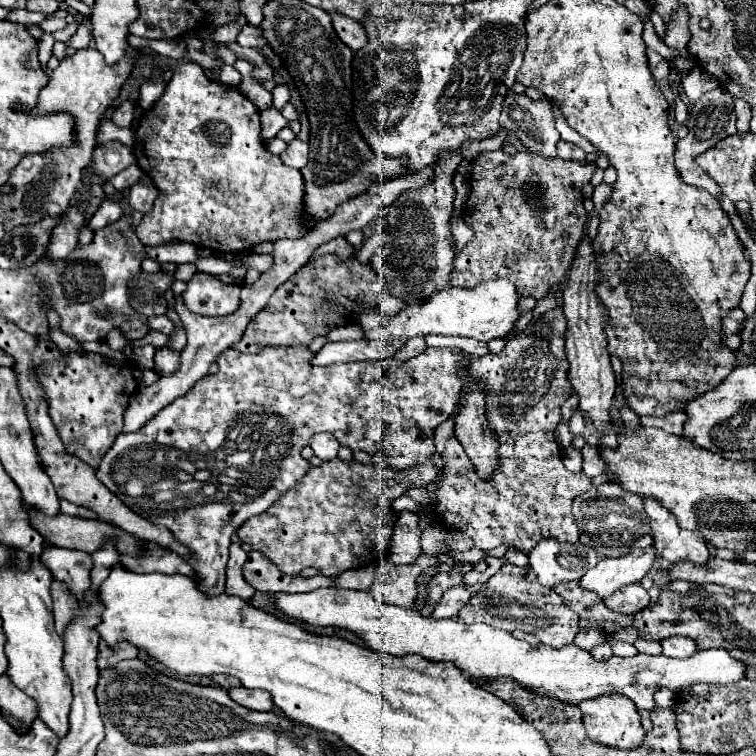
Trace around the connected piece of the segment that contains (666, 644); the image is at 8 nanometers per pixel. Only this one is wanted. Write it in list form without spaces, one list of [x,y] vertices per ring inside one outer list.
[[[687,636],[663,638],[661,646],[663,646],[663,654],[665,656],[673,656],[673,658],[687,658],[687,656],[693,656],[697,652],[695,640],[687,638]]]

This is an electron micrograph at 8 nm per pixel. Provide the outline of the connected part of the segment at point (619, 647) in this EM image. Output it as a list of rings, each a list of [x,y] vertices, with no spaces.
[[[613,641],[611,642],[611,647],[613,650],[613,654],[619,657],[630,657],[638,653],[633,644],[629,644],[626,642]]]

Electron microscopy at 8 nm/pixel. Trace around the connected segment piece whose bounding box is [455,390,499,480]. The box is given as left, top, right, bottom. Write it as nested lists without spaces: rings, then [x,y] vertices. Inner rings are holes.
[[[473,392],[463,396],[463,408],[455,416],[455,436],[465,448],[467,456],[473,460],[475,470],[483,480],[489,480],[491,472],[495,472],[497,462],[497,438],[489,428],[483,412],[485,394]]]

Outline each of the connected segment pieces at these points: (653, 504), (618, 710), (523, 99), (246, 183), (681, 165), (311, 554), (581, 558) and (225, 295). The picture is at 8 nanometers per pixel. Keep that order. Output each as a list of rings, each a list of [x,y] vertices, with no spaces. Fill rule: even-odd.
[[[645,500],[645,512],[651,518],[651,530],[653,530],[653,546],[657,554],[661,554],[669,562],[677,560],[693,560],[693,562],[707,562],[709,550],[697,532],[687,532],[679,528],[679,522],[671,512],[659,504],[659,500]]]
[[[597,696],[593,700],[585,700],[583,704],[579,704],[581,712],[583,712],[583,726],[587,732],[589,740],[595,740],[603,746],[609,748],[619,748],[619,750],[633,750],[643,746],[643,724],[641,724],[641,716],[635,708],[635,704],[631,704],[631,700],[627,700],[627,696]]]
[[[507,94],[501,112],[501,126],[511,130],[527,150],[545,158],[557,156],[555,144],[559,142],[559,132],[555,130],[553,114],[545,100],[535,102],[525,94]]]
[[[181,62],[175,70],[173,70],[173,78],[169,80],[163,96],[155,102],[155,106],[151,110],[147,110],[141,118],[141,124],[135,132],[135,144],[133,144],[133,152],[137,158],[137,166],[151,178],[151,182],[155,184],[155,188],[159,190],[159,196],[151,208],[151,212],[147,212],[141,220],[141,224],[135,228],[137,238],[147,244],[147,246],[161,246],[161,244],[171,244],[171,242],[189,242],[197,248],[207,248],[211,252],[221,252],[221,254],[241,254],[245,250],[255,248],[261,242],[275,242],[275,240],[295,240],[299,236],[305,236],[305,232],[311,228],[307,222],[307,216],[303,214],[303,176],[299,170],[295,168],[287,168],[279,156],[271,154],[265,148],[265,142],[261,138],[261,120],[259,120],[259,108],[247,100],[237,88],[231,88],[227,84],[221,84],[217,80],[209,80],[203,74],[203,68],[199,68],[199,64],[195,62]],[[223,186],[223,194],[215,194],[215,188]]]
[[[715,88],[715,90],[709,90],[705,92],[695,104],[693,108],[689,110],[689,120],[687,120],[687,128],[689,128],[689,134],[685,138],[681,138],[677,144],[675,144],[675,166],[679,170],[679,176],[685,184],[689,186],[695,186],[695,188],[703,188],[707,192],[711,192],[713,196],[721,194],[719,186],[703,172],[703,168],[699,168],[695,164],[695,158],[703,152],[707,152],[709,148],[713,148],[719,140],[731,136],[737,132],[735,128],[735,106],[733,106],[735,98],[731,96],[731,92],[727,92],[725,88]]]
[[[435,454],[431,464],[411,468],[409,472],[393,472],[359,462],[345,464],[339,458],[323,462],[319,468],[309,468],[305,478],[283,494],[269,510],[249,518],[239,530],[241,542],[263,552],[283,574],[299,576],[301,570],[315,566],[323,576],[333,576],[343,570],[363,568],[387,554],[393,524],[397,520],[391,502],[412,488],[423,488],[435,480],[443,460]]]
[[[541,540],[529,552],[529,564],[535,570],[539,582],[547,588],[579,580],[597,562],[597,550],[583,546],[581,542],[563,544],[557,540]]]
[[[195,272],[189,282],[185,282],[185,292],[181,294],[183,304],[203,316],[227,316],[239,308],[241,286],[231,282],[221,282],[213,274]]]

